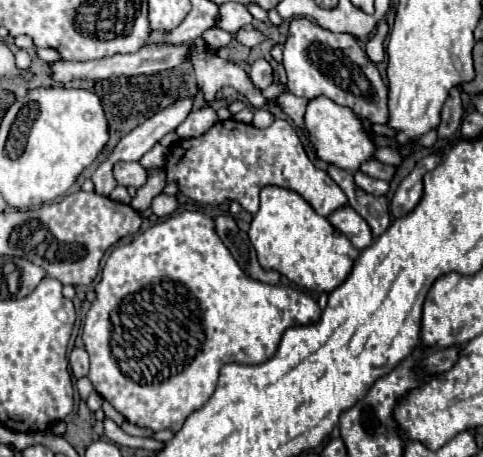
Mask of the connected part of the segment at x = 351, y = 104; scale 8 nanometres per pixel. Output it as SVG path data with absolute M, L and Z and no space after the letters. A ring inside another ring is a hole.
M293 18L283 44L283 66L287 70L287 90L291 94L307 100L313 96L327 96L373 124L387 122L387 84L351 34L333 34L307 18Z

